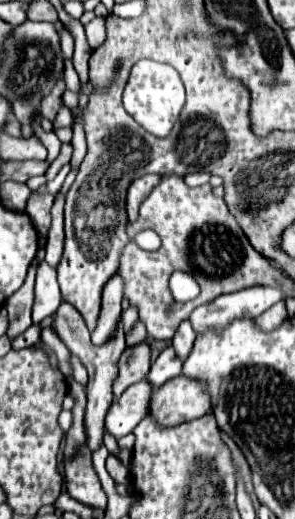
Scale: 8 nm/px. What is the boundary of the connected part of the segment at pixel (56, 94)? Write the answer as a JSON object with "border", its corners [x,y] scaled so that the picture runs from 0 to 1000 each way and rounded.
{"border":[[[200,146],[193,162],[186,162],[180,173],[173,173],[173,185],[159,185],[159,189],[139,197],[139,220],[146,220],[153,227],[166,227],[166,231],[186,227],[193,212],[207,208],[200,200],[207,200],[207,181],[214,181],[214,173],[220,173],[220,158],[214,158],[214,146]]]}

